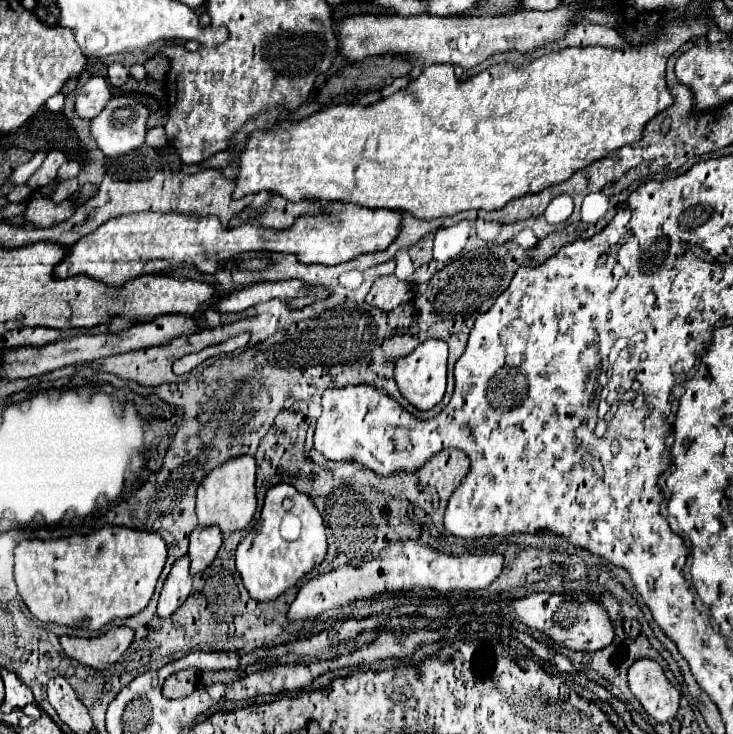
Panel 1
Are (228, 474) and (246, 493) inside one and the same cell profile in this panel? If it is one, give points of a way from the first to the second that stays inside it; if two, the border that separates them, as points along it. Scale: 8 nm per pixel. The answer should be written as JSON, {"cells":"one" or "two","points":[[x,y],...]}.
{"cells":"one","points":[[234,487]]}

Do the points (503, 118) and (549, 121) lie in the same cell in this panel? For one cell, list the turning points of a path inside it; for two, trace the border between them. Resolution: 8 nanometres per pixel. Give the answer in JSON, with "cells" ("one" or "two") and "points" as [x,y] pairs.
{"cells":"one","points":[[526,127]]}

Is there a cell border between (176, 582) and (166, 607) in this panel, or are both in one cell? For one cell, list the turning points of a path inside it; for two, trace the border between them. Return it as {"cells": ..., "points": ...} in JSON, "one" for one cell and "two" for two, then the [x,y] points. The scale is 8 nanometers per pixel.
{"cells":"one","points":[[173,595]]}

